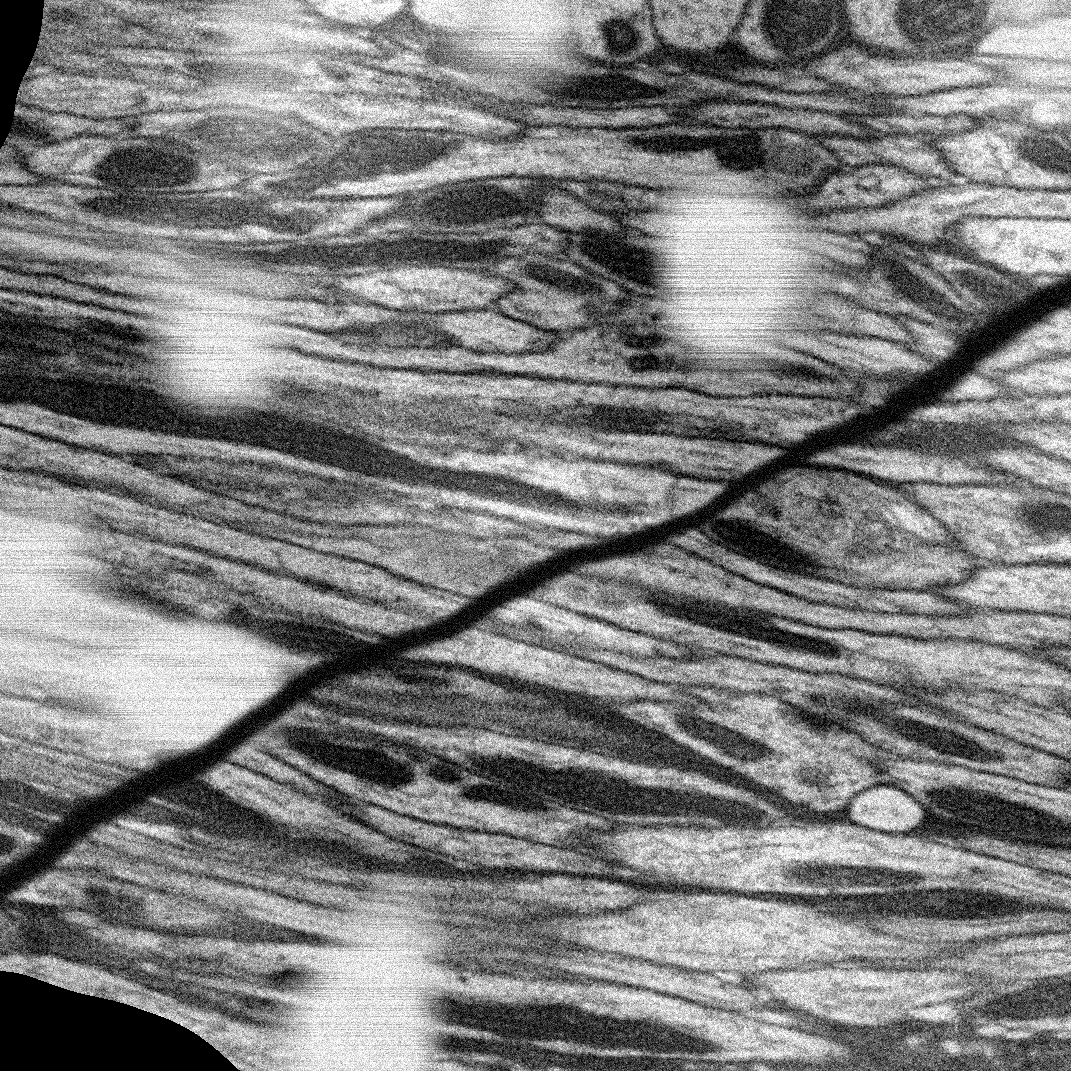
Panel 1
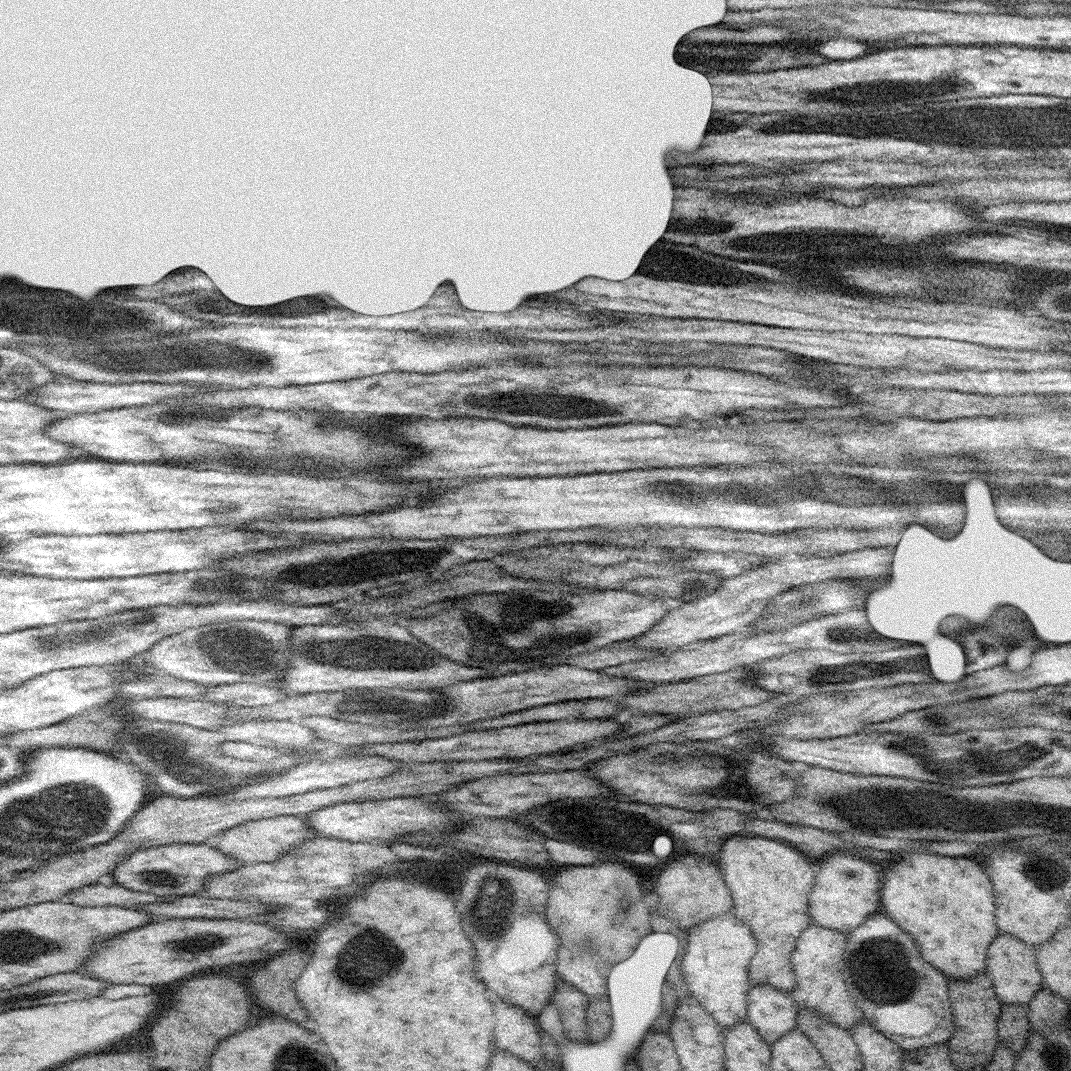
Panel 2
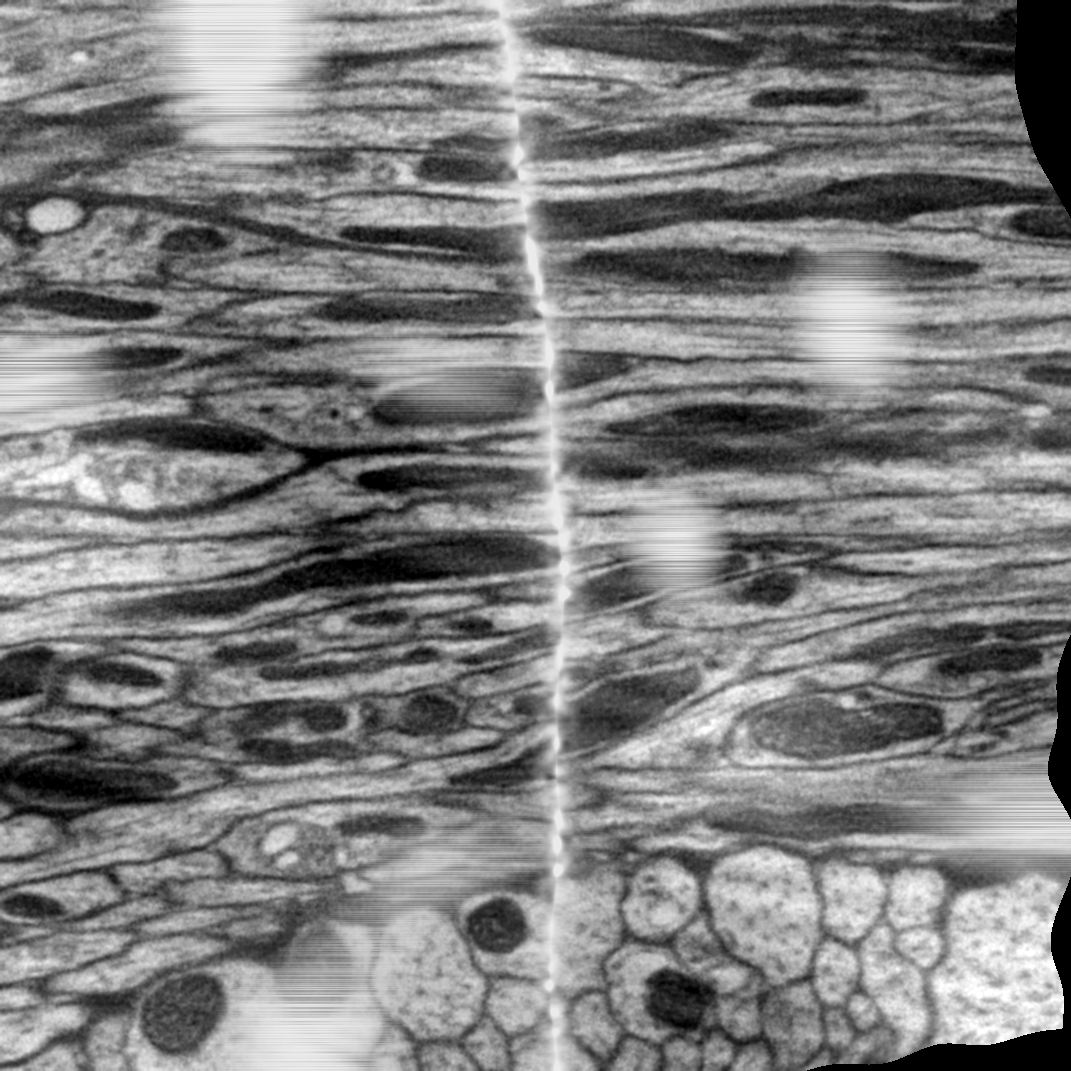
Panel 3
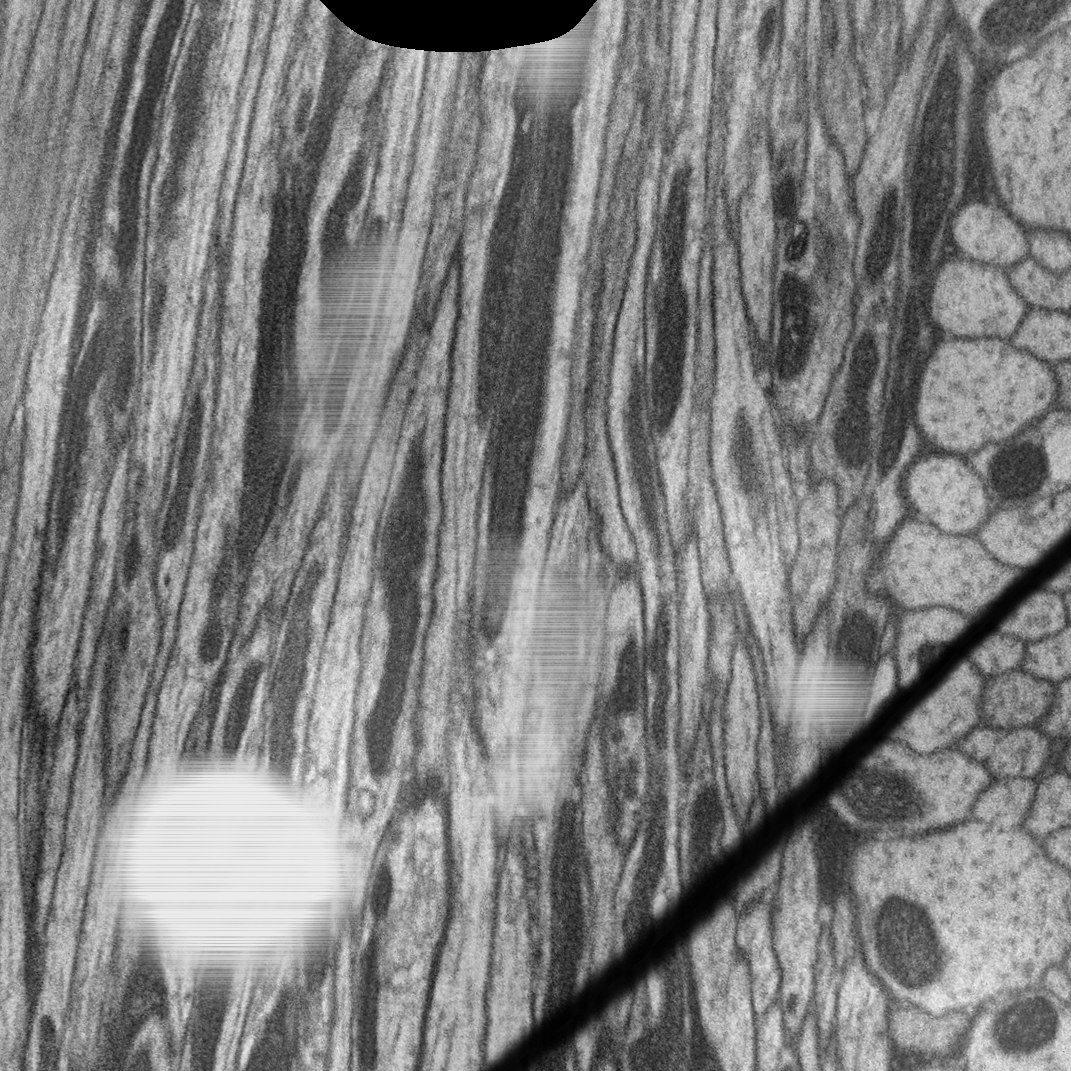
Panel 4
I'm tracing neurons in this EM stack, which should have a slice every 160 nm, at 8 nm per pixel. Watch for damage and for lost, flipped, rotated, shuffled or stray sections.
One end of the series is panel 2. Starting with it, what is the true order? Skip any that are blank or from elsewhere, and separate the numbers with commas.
2, 4, 3, 1

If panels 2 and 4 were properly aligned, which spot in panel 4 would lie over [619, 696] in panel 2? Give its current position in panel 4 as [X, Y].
[704, 684]

